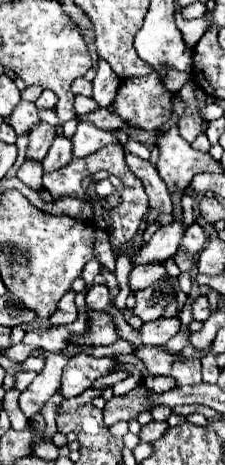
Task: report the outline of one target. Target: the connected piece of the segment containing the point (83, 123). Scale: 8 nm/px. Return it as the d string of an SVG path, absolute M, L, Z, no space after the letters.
M80 120L78 130L72 136L72 142L74 142L74 156L84 158L108 144L118 144L118 138L114 136L114 130L102 130L88 120Z

